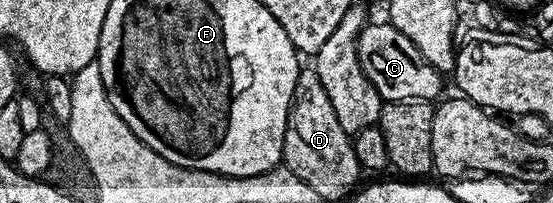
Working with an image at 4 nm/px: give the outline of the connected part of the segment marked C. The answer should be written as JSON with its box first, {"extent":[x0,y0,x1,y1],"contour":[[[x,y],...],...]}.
{"extent":[358,22,443,102],"contour":[[[389,22],[367,23],[358,36],[358,57],[368,82],[376,86],[383,101],[428,100],[434,102],[443,95],[441,94],[443,73],[436,71],[424,58],[424,54],[420,54],[416,46],[412,46],[412,41],[404,38],[404,34],[400,34],[400,30],[396,30],[396,26],[392,26]]]}

